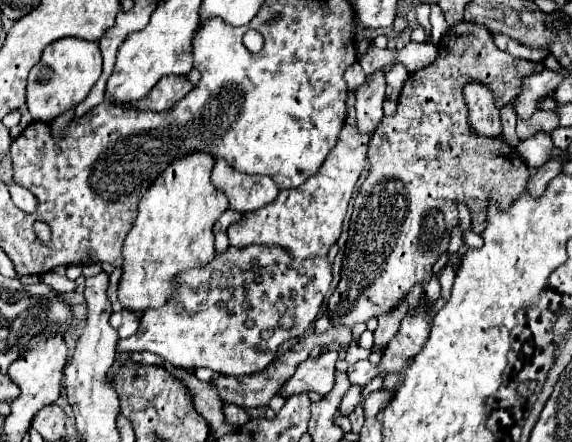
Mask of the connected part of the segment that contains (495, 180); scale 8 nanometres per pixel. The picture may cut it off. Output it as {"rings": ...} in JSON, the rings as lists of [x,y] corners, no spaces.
{"rings":[[[462,21],[450,27],[442,37],[436,61],[430,67],[408,75],[398,97],[396,113],[392,117],[384,117],[370,139],[370,171],[354,197],[340,283],[328,299],[328,317],[332,325],[353,327],[356,323],[366,323],[372,317],[390,313],[406,299],[414,285],[426,285],[432,279],[432,267],[438,257],[448,251],[450,231],[458,223],[458,209],[454,207],[454,201],[466,199],[466,205],[472,211],[472,227],[480,233],[488,217],[490,199],[498,209],[508,209],[510,203],[524,193],[530,177],[534,177],[538,169],[528,165],[504,165],[504,153],[488,153],[488,145],[482,145],[482,137],[476,135],[468,123],[468,107],[462,97],[462,85],[468,79],[478,79],[488,87],[496,87],[496,91],[508,91],[510,103],[514,95],[518,95],[518,81],[540,71],[540,67],[540,63],[514,59],[506,51],[500,51],[486,27]]]}

